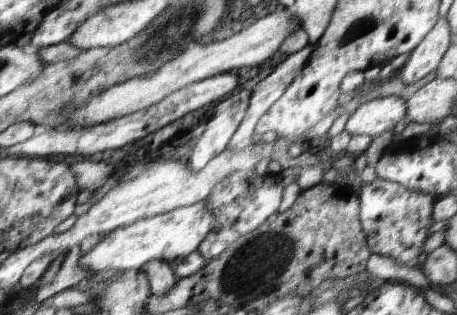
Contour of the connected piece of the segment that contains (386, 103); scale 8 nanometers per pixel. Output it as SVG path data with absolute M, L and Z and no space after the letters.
M390 95L382 98L374 98L365 103L359 103L359 105L351 110L352 116L350 116L345 124L344 130L348 131L352 137L356 135L373 135L379 136L386 131L389 131L392 127L397 126L401 121L407 119L407 108L405 105L405 99L401 96Z

